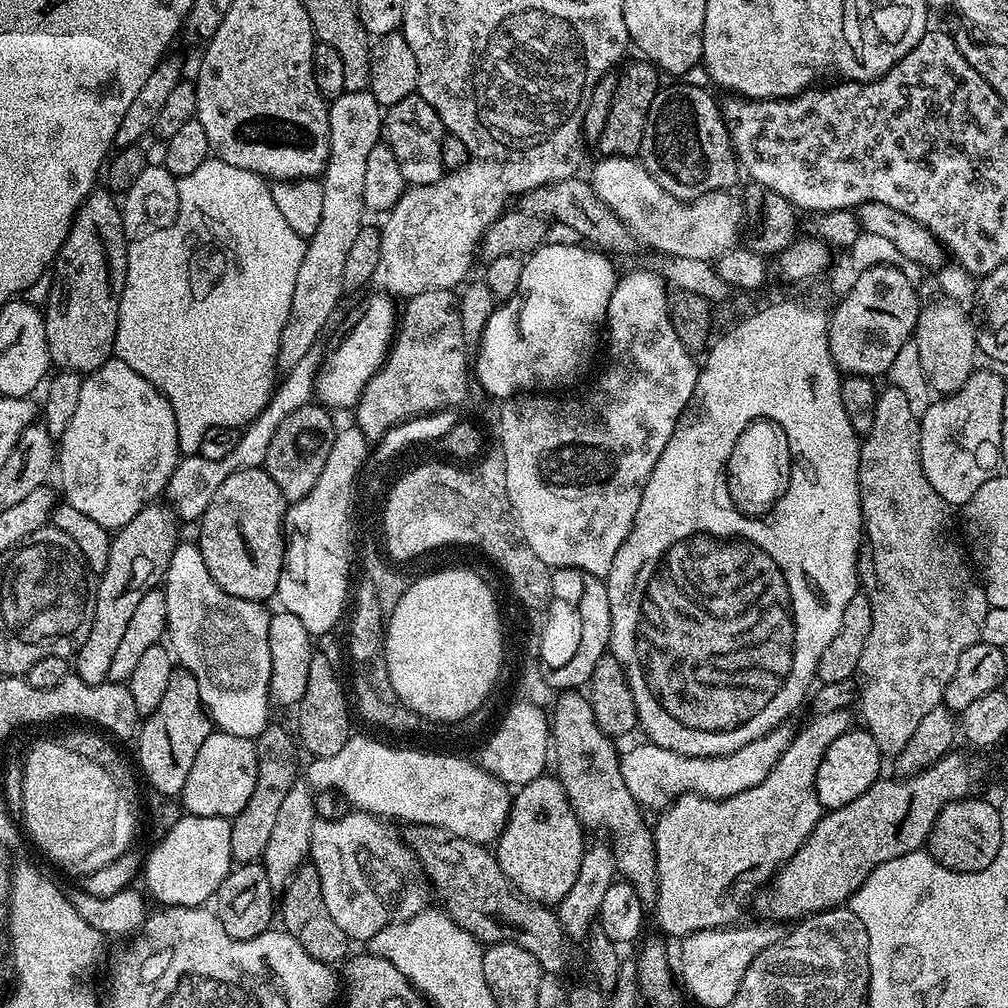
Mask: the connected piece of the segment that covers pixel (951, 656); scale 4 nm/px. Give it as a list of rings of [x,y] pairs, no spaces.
[[[893,386],[885,387],[881,387],[877,391],[874,426],[870,426],[870,430],[863,433],[860,445],[860,509],[864,526],[858,561],[858,584],[864,595],[870,598],[870,614],[874,614],[874,626],[870,626],[866,647],[862,649],[862,658],[858,669],[858,705],[860,704],[860,712],[864,715],[865,722],[868,723],[865,724],[866,731],[872,735],[874,742],[878,742],[881,753],[885,757],[894,758],[906,746],[906,742],[910,742],[914,730],[918,730],[918,722],[922,722],[922,718],[926,718],[926,714],[930,714],[930,710],[934,710],[942,703],[946,682],[950,682],[950,678],[954,678],[954,669],[958,666],[958,658],[962,658],[962,654],[966,654],[966,650],[970,650],[970,646],[980,643],[982,621],[986,619],[989,604],[984,593],[983,583],[974,575],[961,541],[960,544],[956,541],[956,532],[952,529],[953,509],[940,497],[938,490],[934,490],[934,486],[930,486],[930,482],[926,482],[926,474],[922,470],[922,458],[920,457],[920,421],[910,410],[909,401],[902,394],[902,390]]]

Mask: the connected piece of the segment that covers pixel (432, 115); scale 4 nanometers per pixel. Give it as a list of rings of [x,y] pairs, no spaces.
[[[418,94],[402,98],[402,102],[387,105],[382,116],[382,140],[394,150],[398,170],[402,170],[405,185],[433,184],[446,174],[442,166],[442,142],[446,135],[444,123],[438,118],[434,106]]]

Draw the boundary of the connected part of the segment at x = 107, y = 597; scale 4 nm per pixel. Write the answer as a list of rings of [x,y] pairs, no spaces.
[[[160,502],[147,504],[141,512],[134,514],[134,518],[130,518],[130,522],[126,522],[124,528],[112,536],[110,562],[96,580],[94,622],[90,626],[90,634],[86,634],[86,642],[82,642],[74,657],[74,674],[82,678],[82,682],[102,684],[108,680],[114,654],[118,650],[118,645],[122,643],[126,626],[134,615],[138,602],[142,602],[142,598],[146,598],[150,590],[163,585],[164,576],[170,566],[170,558],[178,543],[176,537],[178,517],[171,507],[161,504]]]

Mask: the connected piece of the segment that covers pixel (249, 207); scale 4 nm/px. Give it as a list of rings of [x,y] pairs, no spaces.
[[[210,158],[194,170],[194,174],[179,177],[178,212],[170,226],[149,234],[141,240],[133,240],[128,246],[126,262],[126,282],[122,290],[122,298],[118,306],[118,326],[116,327],[116,347],[114,356],[119,363],[130,366],[146,382],[156,387],[168,401],[172,403],[174,418],[178,426],[178,446],[184,456],[195,456],[202,446],[202,437],[211,428],[243,429],[268,405],[278,380],[276,355],[282,338],[282,326],[286,326],[290,314],[290,298],[294,298],[294,278],[298,278],[298,266],[304,257],[305,237],[294,234],[286,223],[286,218],[274,206],[272,189],[269,181],[238,166],[230,166],[230,162]]]

